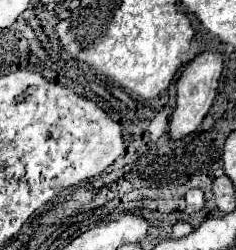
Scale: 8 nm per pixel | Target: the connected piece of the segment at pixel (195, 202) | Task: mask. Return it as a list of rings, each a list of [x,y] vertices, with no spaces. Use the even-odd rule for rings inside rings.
[[[189,190],[189,192],[185,194],[185,200],[187,200],[187,208],[185,208],[187,214],[199,212],[199,210],[203,208],[203,204],[205,204],[205,196],[203,196],[201,190]]]

